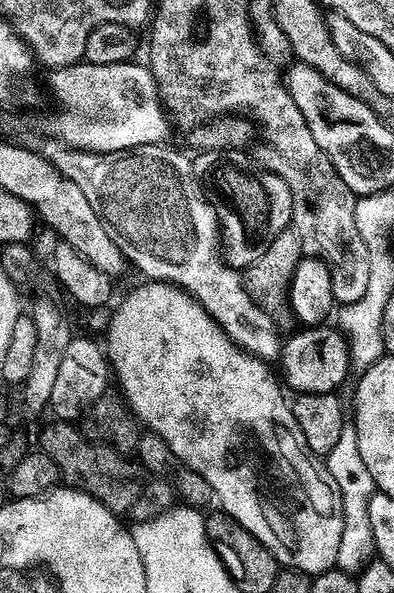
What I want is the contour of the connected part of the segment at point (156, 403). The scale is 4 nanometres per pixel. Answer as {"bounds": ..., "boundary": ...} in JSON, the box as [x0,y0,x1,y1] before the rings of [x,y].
{"bounds":[106,280,344,577],"boundary":[[[162,280],[140,283],[144,284],[138,285],[133,292],[126,293],[124,301],[120,305],[117,303],[112,308],[112,317],[106,331],[108,363],[114,373],[115,383],[116,380],[120,383],[121,390],[119,389],[119,391],[128,407],[131,408],[132,415],[151,435],[162,438],[162,442],[166,442],[166,446],[170,446],[170,450],[174,450],[176,457],[186,466],[190,466],[190,470],[202,474],[202,478],[206,478],[206,482],[210,482],[213,497],[218,501],[219,507],[228,515],[233,516],[243,528],[250,530],[250,534],[254,534],[254,538],[258,538],[258,542],[262,542],[262,546],[266,546],[270,550],[277,565],[294,572],[303,572],[309,577],[319,576],[321,572],[328,572],[331,568],[336,567],[338,546],[342,542],[342,522],[344,521],[342,494],[338,490],[338,482],[334,482],[334,478],[330,478],[327,463],[321,462],[313,456],[310,446],[306,446],[306,437],[303,436],[298,421],[294,418],[289,397],[284,397],[285,389],[282,387],[277,373],[273,369],[272,373],[268,369],[271,367],[265,361],[250,355],[237,346],[191,293],[185,292],[183,288],[175,284],[165,284]]]}

